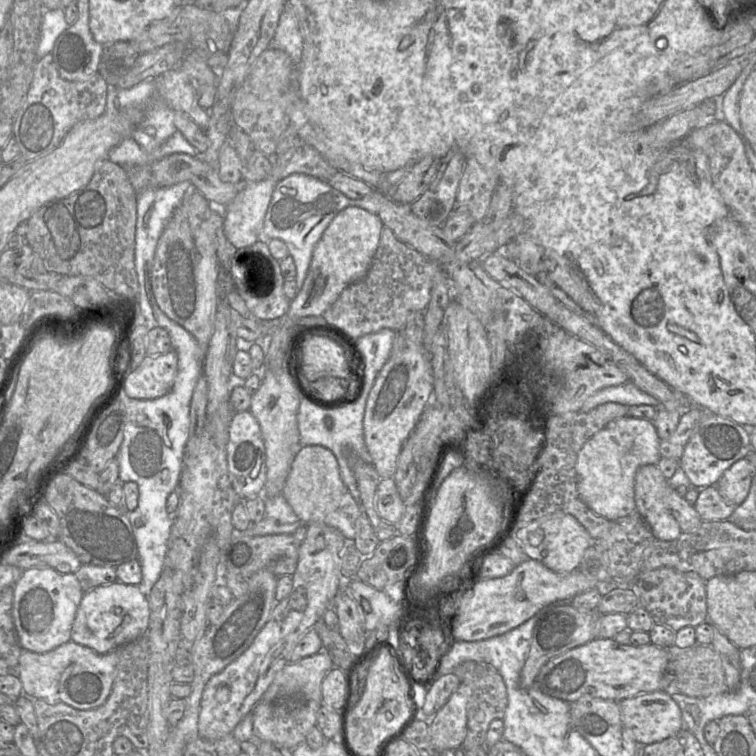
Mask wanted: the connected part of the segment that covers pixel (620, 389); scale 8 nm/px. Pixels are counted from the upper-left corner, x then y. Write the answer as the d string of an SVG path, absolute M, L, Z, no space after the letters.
M632 381L618 386L610 386L597 391L583 404L581 412L587 413L607 402L619 403L626 406L650 405L660 407L659 401L653 396L641 391Z

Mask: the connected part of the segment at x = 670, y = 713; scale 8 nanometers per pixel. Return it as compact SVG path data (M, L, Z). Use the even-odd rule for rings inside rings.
M654 691L618 702L621 720L644 745L661 742L684 728L677 703L666 691Z

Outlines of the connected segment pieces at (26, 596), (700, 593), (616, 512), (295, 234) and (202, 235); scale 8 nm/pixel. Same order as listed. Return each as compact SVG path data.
M28 569L13 587L12 618L22 649L46 653L71 640L71 628L84 595L75 574L62 574L55 569Z
M663 567L639 573L631 584L638 595L640 606L647 610L655 624L669 627L677 632L683 627L696 627L708 621L706 581L695 572L680 572Z
M625 416L613 420L592 436L581 448L576 461L577 488L581 500L597 515L615 521L636 511L634 482L637 470L644 465L656 465L661 458L660 439L654 424L647 419Z
M294 173L277 183L264 217L262 235L267 240L279 239L287 245L296 265L295 280L299 292L307 277L314 249L336 215L350 206L378 214L380 207L388 198L390 198L388 194L376 190L361 199L351 199L330 186L325 180Z
M191 189L175 209L156 248L151 264L151 286L159 308L208 348L219 306L217 229L224 228L223 213L213 212L209 201Z

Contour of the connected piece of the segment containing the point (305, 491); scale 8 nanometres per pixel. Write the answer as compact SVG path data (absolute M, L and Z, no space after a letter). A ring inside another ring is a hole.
M320 445L302 446L296 454L281 495L303 524L320 522L340 531L347 540L356 536L361 505L343 483L335 455Z

